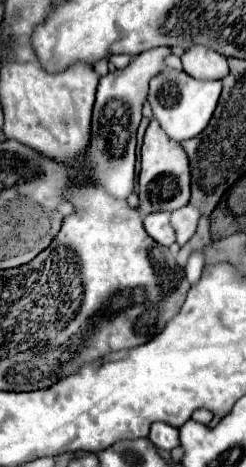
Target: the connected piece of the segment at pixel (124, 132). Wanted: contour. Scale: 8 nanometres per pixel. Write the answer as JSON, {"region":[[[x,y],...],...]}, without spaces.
{"region":[[[153,48],[131,58],[123,70],[109,72],[99,80],[97,100],[93,108],[91,124],[91,174],[107,192],[115,198],[127,198],[135,184],[135,134],[141,122],[141,108],[149,90],[149,80],[165,68],[165,58],[171,54],[169,48]]]}

